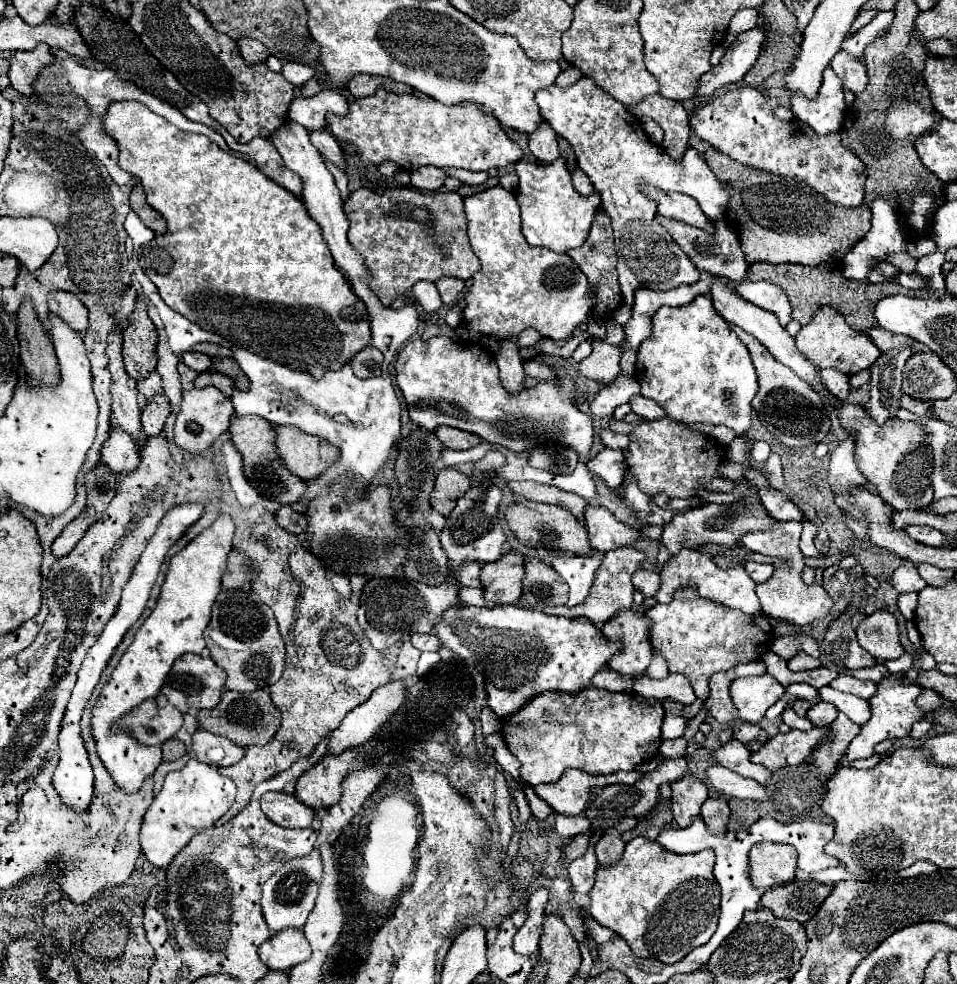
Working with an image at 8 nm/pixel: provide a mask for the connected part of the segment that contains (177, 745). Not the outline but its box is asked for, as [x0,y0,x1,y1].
[161,737,185,761]

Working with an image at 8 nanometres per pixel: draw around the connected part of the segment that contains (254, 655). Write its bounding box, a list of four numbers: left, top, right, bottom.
[205,591,285,693]

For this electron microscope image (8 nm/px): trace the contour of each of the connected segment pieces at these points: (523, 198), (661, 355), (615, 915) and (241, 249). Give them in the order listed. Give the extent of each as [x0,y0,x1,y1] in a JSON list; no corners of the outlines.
[[515,157,601,253],[635,295,757,435],[589,837,721,963],[103,101,371,379]]

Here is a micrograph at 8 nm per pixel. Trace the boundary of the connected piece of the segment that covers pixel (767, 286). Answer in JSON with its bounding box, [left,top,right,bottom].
[735,279,791,327]

